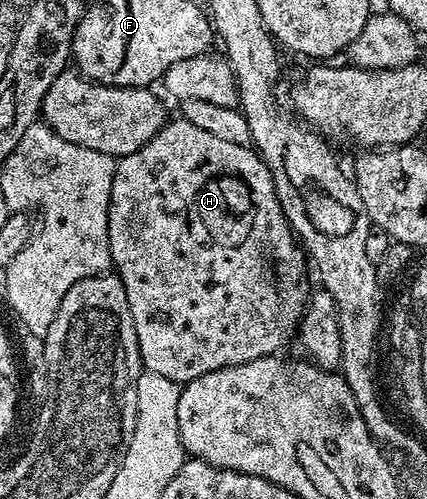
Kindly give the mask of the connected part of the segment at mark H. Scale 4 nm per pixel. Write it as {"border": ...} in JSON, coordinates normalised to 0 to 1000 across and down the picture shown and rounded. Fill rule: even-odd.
{"border":[[[433,238],[415,240],[391,240],[363,275],[337,287],[323,303],[311,303],[297,315],[274,317],[253,415],[253,495],[265,545],[286,561],[290,583],[300,591],[300,623],[309,623],[309,647],[319,647],[319,679],[328,695],[335,741],[384,752],[384,760],[433,768],[468,752],[487,752],[487,743],[649,709],[651,697],[679,673],[686,677],[700,665],[700,643],[717,619],[719,597],[731,587],[731,573],[717,565],[719,525],[642,381],[632,337],[602,305],[585,291],[534,287],[532,281],[494,271]]]}

